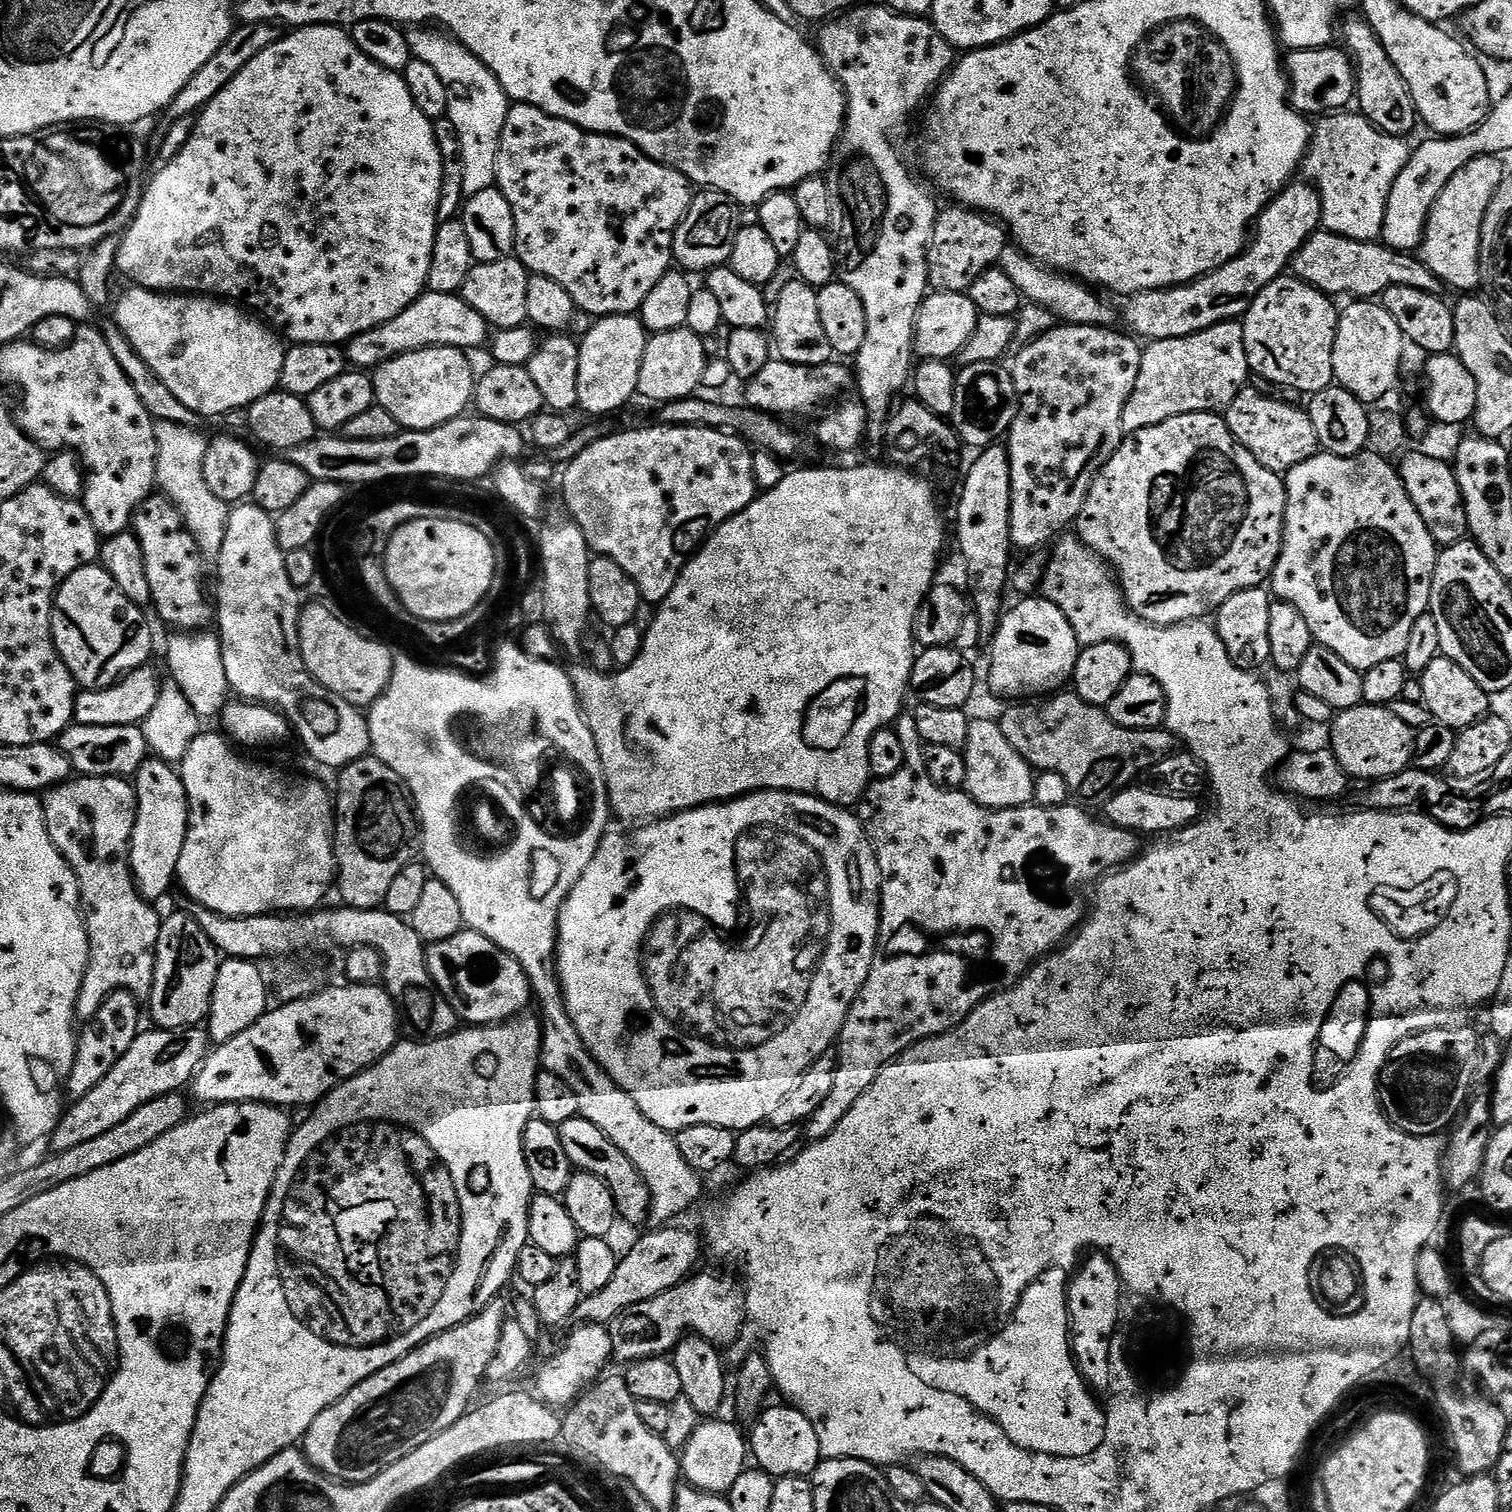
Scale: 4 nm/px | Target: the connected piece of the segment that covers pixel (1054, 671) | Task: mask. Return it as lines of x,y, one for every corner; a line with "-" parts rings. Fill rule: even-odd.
1024,598
1021,604
1007,609
1000,617
1000,625
990,643
992,661
990,662
989,684
994,694
1008,702
1024,702
1029,698
1047,698
1059,693
1071,681
1074,666
1080,657
1081,645
1074,634
1066,614
1054,606
1054,602
1043,598

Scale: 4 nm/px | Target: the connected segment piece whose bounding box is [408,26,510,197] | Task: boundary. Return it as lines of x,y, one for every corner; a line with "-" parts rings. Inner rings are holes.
413,27
408,32
408,41
413,57
434,66
434,71
448,87
446,118
454,122
454,130
458,130
458,142
462,146
462,190
465,197
495,188
498,146
510,107
508,95
502,90
498,78
469,48
435,27

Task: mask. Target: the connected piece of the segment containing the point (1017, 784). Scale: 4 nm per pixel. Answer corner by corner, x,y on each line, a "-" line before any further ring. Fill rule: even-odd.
970,720
970,734
962,749
966,758
966,782
963,791
987,808
1026,808
1033,803
1036,772
1031,764
1010,746
1006,734
994,721

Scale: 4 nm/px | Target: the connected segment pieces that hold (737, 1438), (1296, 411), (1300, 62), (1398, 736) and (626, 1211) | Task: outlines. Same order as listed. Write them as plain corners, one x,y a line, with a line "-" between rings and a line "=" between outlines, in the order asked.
708,1418
701,1422
679,1457
683,1479
698,1491
728,1493
730,1486
734,1486
734,1481
738,1479
738,1474
742,1474
749,1463
750,1444
745,1433
744,1436
740,1433
741,1425
731,1419
724,1419
=
1246,386
1241,390
1238,398
1230,402
1226,413
1228,429
1236,441
1246,446
1246,450
1250,450
1250,454
1254,454
1254,458
1266,466
1266,470
1277,474
1286,474
1298,466
1298,462
1306,462
1306,458
1315,456
1320,443
1318,434
1314,434
1314,422
1310,422
1307,411
1303,407
1295,408
1284,400
1263,396
1252,387
=
1343,47
1289,51
1286,56
1286,75
1288,98
1292,107
1309,118
1339,113
1351,105
1348,103
1356,100
1356,66
=
1362,703
1357,708
1346,708
1335,713
1331,721
1333,754
1353,780
1371,782
1405,772
1412,764
1416,732
1393,714
1391,707
=
579,1115
570,1118
570,1122
566,1122
560,1128
560,1136
564,1140
566,1156
570,1158
573,1169
594,1174
602,1178
606,1186
610,1186
614,1194
617,1217
623,1223
624,1220
628,1224
649,1223
652,1195
642,1174
638,1174
638,1166
634,1166
634,1162
630,1162
630,1158
626,1158
626,1154
622,1154
622,1150
618,1150
618,1146
614,1146
614,1142
610,1142
610,1138
606,1138
606,1134
598,1130
598,1126
594,1126
594,1122

